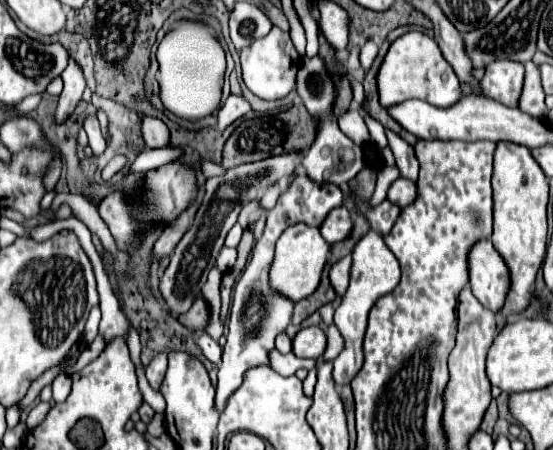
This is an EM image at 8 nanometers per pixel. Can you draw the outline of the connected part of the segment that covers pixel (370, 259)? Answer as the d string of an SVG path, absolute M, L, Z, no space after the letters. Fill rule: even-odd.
M369 231L361 237L361 241L353 249L353 269L351 269L351 283L347 293L343 295L341 305L335 311L335 325L343 335L345 347L333 361L333 381L337 387L349 385L351 379L359 373L359 367L363 367L363 337L367 329L367 315L369 309L375 305L375 301L387 293L391 293L401 279L399 261L395 259L393 251L385 245L383 237L375 231Z

